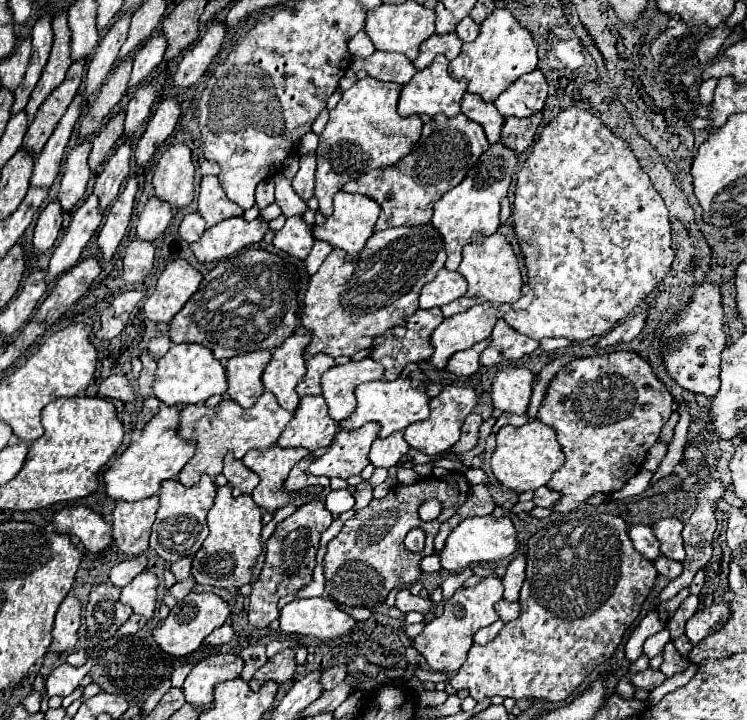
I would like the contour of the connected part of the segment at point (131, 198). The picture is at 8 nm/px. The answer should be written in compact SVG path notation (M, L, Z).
M131 176L123 188L123 192L117 196L117 200L111 204L109 214L105 218L105 224L97 236L97 248L99 254L105 262L109 262L117 250L117 246L121 244L129 220L131 220L131 212L133 212L133 202L135 202L135 192L137 192L137 178Z

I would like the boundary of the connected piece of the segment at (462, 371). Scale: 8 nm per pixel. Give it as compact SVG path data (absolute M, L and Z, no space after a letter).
M489 338L487 340L481 340L477 342L475 346L471 346L469 350L461 350L457 354L453 354L447 362L447 372L453 372L457 376L471 376L477 372L479 368L479 356L481 352L489 346Z

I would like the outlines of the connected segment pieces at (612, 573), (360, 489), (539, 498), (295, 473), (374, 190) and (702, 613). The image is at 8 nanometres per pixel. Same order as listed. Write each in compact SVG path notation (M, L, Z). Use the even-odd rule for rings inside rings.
M577 510L577 512L567 512L567 514L551 514L551 520L549 524L545 524L539 532L535 532L531 538L529 538L529 550L527 550L527 576L525 576L525 582L523 582L523 588L521 588L521 598L519 598L519 604L521 604L521 614L517 620L513 620L513 624L505 624L503 630L499 632L499 636L495 640L491 640L489 644L485 646L477 646L473 644L471 650L469 650L469 656L465 660L465 664L457 670L457 674L453 676L453 680L449 680L445 673L426 671L421 667L417 667L413 670L413 677L417 678L421 682L431 681L433 683L451 682L451 686L455 690L461 690L461 688L467 688L469 694L481 702L483 698L491 698L495 694L499 696L509 696L509 698L545 698L545 700L551 700L551 702L559 702L559 700L565 700L593 670L595 666L603 664L607 658L613 656L615 648L619 646L621 642L621 636L623 632L631 626L631 622L639 616L641 612L641 606L643 606L643 600L649 596L653 584L655 584L655 578L657 578L657 570L655 566L645 558L641 556L635 546L631 544L631 538L629 538L629 528L627 528L627 522L621 518L621 516L611 516L611 514L603 514L603 512L595 512L595 510Z
M365 482L357 486L357 490L355 490L355 494L353 494L353 496L355 496L355 506L353 506L353 510L355 510L355 512L357 512L357 510L361 510L361 508L365 508L365 506L373 500L371 492L373 492L373 488L369 488Z
M541 486L541 488L535 492L535 496L533 496L533 504L535 504L535 506L543 506L543 508L549 508L555 500L559 500L559 494L557 494L557 492L551 492L551 490L545 488L545 486Z
M307 456L307 458L303 458L299 464L293 466L293 470L289 472L287 484L285 484L289 490L301 490L301 488L315 486L315 484L329 486L329 478L325 478L325 476L313 476L313 474L307 474L307 472L305 472L311 462L315 462L315 456Z
M457 114L455 118L435 116L431 124L423 126L421 140L407 156L403 156L393 166L373 170L361 176L359 180L345 184L343 190L369 196L381 204L381 216L377 220L375 230L385 230L401 224L427 224L433 216L433 204L467 176L467 172L473 168L473 164L487 148L489 142L481 124L467 120L467 116L463 114Z
M727 602L713 604L709 608L701 608L701 610L697 610L697 614L693 618L687 620L685 634L693 644L697 644L709 632L721 628L721 624L725 624L727 618L729 618L729 604Z

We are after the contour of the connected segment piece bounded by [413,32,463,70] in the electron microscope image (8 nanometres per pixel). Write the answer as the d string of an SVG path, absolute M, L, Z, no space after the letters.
M455 32L451 34L433 34L431 38L427 38L423 44L421 44L421 52L417 56L417 60L413 60L413 66L417 70L423 70L427 68L437 54L445 54L449 60L453 60L459 50L461 50L461 38L455 36Z

